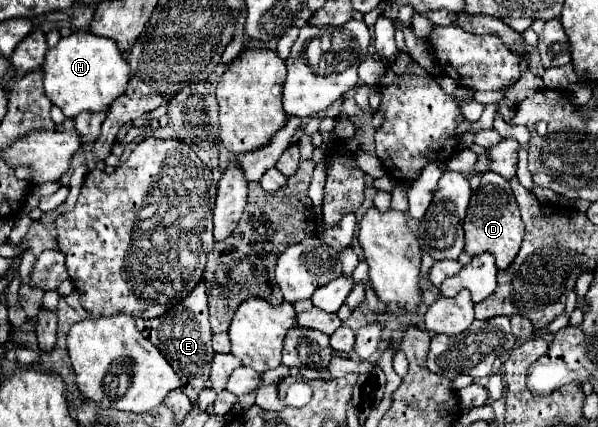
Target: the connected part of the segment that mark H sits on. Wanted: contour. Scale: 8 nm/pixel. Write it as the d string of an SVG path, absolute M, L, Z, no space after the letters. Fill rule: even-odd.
M76 30L48 50L44 70L44 92L52 104L60 106L66 118L80 112L106 112L108 106L126 92L130 80L130 66L124 52L112 38Z

